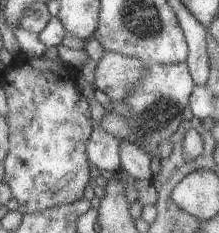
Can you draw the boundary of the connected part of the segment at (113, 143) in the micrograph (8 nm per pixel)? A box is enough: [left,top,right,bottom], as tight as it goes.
[86,128,120,172]

